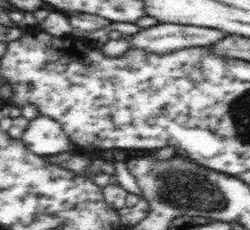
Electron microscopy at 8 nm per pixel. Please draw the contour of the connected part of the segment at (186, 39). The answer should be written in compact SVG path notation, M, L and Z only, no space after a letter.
M161 23L142 28L133 35L124 35L117 30L112 30L108 34L108 39L117 40L124 37L130 41L130 49L163 55L163 53L173 53L179 49L211 46L225 36L226 33L219 29Z

